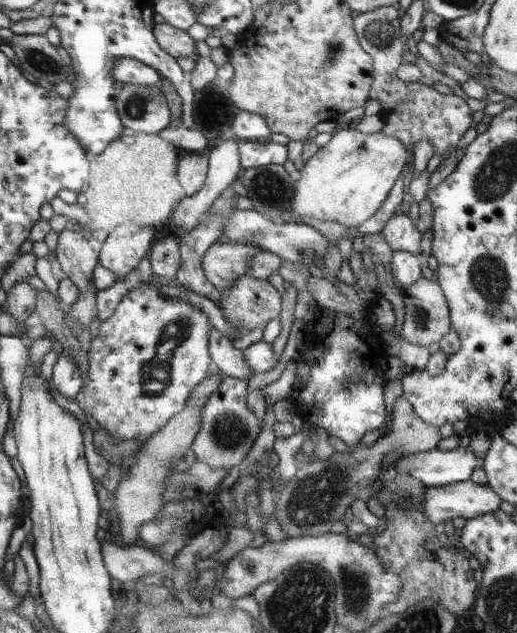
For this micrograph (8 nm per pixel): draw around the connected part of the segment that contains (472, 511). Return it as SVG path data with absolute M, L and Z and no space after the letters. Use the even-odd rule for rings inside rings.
M471 479L423 490L423 510L434 524L456 517L479 517L498 509L501 502L491 486L476 484Z

